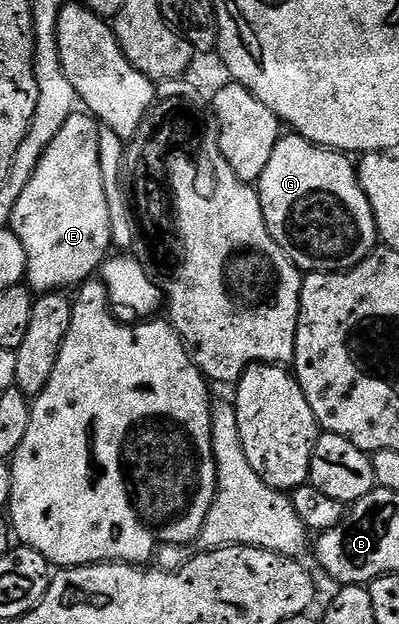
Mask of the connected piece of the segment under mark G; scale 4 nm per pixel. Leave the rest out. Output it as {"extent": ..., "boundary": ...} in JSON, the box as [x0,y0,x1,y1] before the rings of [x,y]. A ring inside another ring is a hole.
{"extent":[259,132,378,274],"boundary":[[[296,132],[286,133],[279,144],[275,144],[275,152],[271,152],[271,161],[259,183],[259,193],[271,236],[275,236],[302,272],[331,274],[350,270],[378,249],[377,221],[369,197],[357,176],[354,159],[342,151],[316,146]]]}

